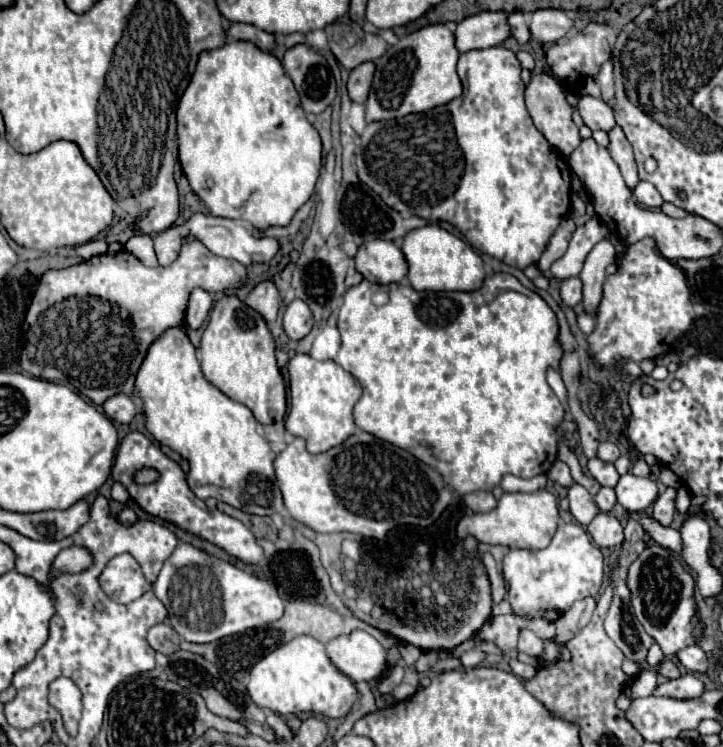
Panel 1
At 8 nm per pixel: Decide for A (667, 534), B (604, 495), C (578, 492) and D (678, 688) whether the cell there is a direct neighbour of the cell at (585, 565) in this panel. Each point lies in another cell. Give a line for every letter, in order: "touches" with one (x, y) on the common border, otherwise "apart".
A: apart
B: apart
C: touches (580, 524)
D: apart

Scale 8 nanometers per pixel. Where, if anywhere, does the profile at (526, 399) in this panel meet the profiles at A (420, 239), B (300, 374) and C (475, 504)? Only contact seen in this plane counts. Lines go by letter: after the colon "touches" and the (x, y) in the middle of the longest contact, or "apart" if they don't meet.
A: touches (443, 291)
B: touches (361, 389)
C: touches (477, 490)

